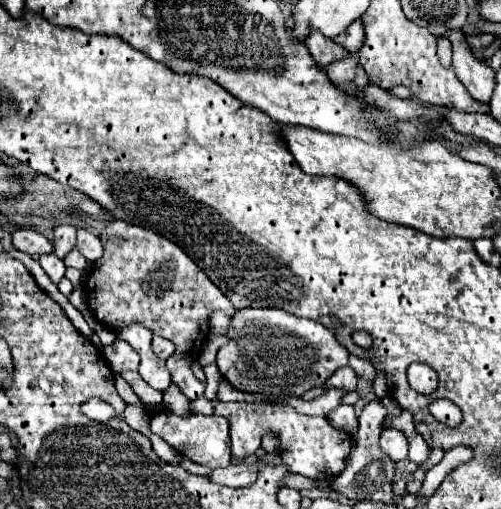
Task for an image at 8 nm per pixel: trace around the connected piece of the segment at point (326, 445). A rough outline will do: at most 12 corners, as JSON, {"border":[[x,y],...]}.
{"border":[[217,403],[231,455],[271,431],[291,473],[335,477],[353,449],[327,417],[291,405]]}

